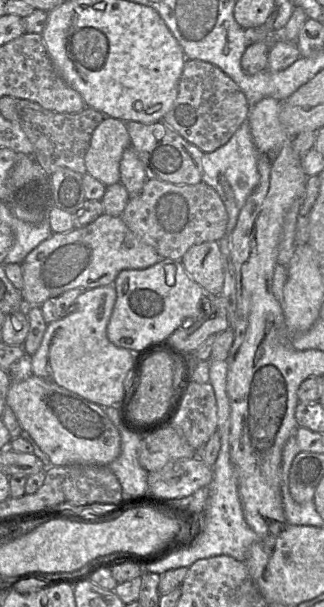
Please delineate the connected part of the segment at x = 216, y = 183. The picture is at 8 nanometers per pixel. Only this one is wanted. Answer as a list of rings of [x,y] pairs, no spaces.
[[[244,121],[227,143],[213,152],[203,153],[202,182],[220,196],[228,213],[227,236],[234,230],[241,208],[259,183],[258,151],[254,145],[249,122]]]

